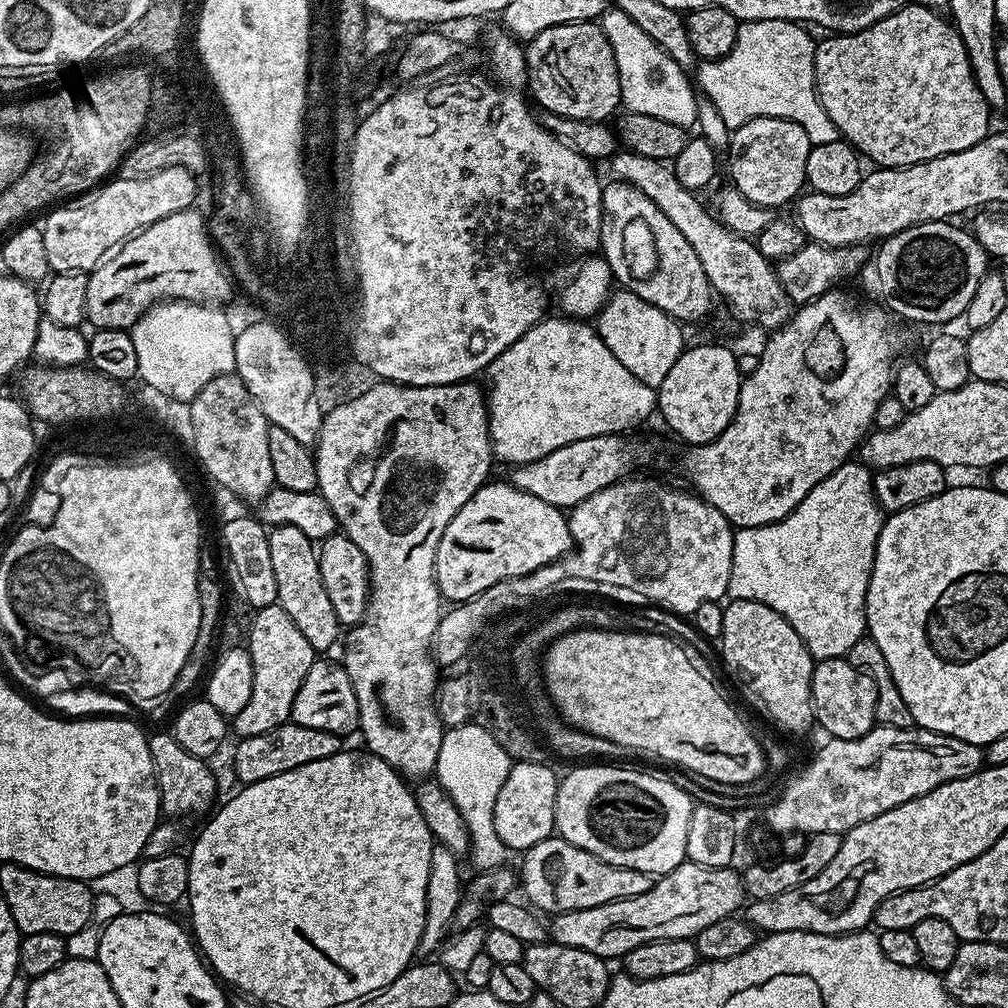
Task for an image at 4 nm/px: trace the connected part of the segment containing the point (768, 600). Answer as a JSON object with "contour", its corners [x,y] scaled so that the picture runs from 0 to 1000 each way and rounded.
{"contour":[[[856,458],[837,460],[831,466],[827,466],[827,470],[823,470],[815,478],[812,478],[812,482],[808,482],[808,486],[804,486],[804,490],[800,490],[800,494],[796,494],[796,498],[792,498],[792,502],[788,507],[780,510],[780,514],[776,514],[772,518],[761,520],[760,522],[735,524],[730,528],[730,533],[728,534],[728,558],[724,565],[722,591],[726,595],[756,597],[756,601],[764,601],[764,605],[768,605],[773,611],[778,611],[780,617],[784,617],[784,621],[788,621],[791,629],[798,634],[799,641],[804,645],[807,656],[810,657],[815,654],[840,652],[843,641],[847,641],[847,637],[851,637],[859,629],[859,620],[861,618],[861,614],[857,608],[859,589],[861,588],[861,578],[865,572],[865,563],[867,562],[867,550],[871,542],[871,534],[879,515],[877,505],[869,497],[867,482],[865,481],[866,471],[866,465],[862,464]]]}

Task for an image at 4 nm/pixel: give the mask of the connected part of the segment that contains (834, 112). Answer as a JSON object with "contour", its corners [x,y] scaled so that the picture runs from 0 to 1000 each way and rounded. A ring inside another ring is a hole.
{"contour":[[[912,2],[898,3],[887,14],[867,22],[863,27],[856,28],[854,32],[839,32],[836,34],[821,34],[810,45],[810,57],[808,58],[808,69],[810,70],[810,91],[811,97],[822,114],[823,120],[827,121],[832,134],[840,139],[854,156],[866,159],[866,164],[874,167],[898,167],[911,161],[919,161],[931,157],[935,153],[946,153],[950,149],[962,149],[976,136],[981,134],[980,115],[982,108],[978,97],[974,97],[974,89],[970,89],[968,78],[964,72],[964,66],[958,54],[958,46],[954,38],[948,33],[947,27],[934,13],[925,12]]]}

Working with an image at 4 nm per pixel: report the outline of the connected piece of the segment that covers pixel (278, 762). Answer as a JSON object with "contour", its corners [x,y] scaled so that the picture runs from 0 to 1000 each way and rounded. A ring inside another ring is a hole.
{"contour":[[[289,716],[276,720],[264,728],[243,730],[237,737],[234,747],[230,750],[230,758],[234,761],[234,770],[238,773],[239,779],[260,776],[284,764],[292,764],[304,756],[315,756],[319,752],[327,752],[339,742],[338,731],[323,724],[312,724]]]}

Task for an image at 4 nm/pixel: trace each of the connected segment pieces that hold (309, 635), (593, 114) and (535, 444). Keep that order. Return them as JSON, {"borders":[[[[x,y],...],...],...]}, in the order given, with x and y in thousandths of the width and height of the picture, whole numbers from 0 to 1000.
{"borders":[[[[283,520],[273,521],[267,527],[266,537],[268,538],[268,554],[272,561],[272,573],[276,576],[274,598],[280,601],[280,605],[284,605],[284,609],[288,609],[292,621],[296,621],[296,626],[304,633],[304,637],[308,637],[308,641],[314,649],[324,648],[321,646],[336,631],[338,634],[339,620],[335,609],[331,609],[331,600],[327,597],[327,592],[323,590],[323,581],[319,581],[319,565],[314,541],[308,534],[304,534],[304,530],[296,526],[296,522],[284,522]]],[[[580,22],[578,24],[555,24],[546,30],[538,30],[531,36],[530,39],[523,41],[522,44],[522,59],[524,61],[524,77],[522,87],[526,92],[528,90],[527,98],[537,103],[542,110],[548,111],[549,116],[561,115],[569,119],[590,119],[592,121],[602,120],[602,115],[610,116],[612,114],[611,106],[616,106],[617,100],[615,98],[615,78],[613,77],[613,65],[609,62],[609,50],[605,46],[605,42],[601,38],[598,27],[591,22]]],[[[559,312],[551,313],[545,313],[543,315],[534,318],[526,327],[522,327],[522,331],[518,331],[518,335],[514,335],[514,339],[510,339],[510,343],[503,345],[482,366],[482,374],[484,373],[485,379],[488,380],[488,389],[486,385],[482,393],[488,427],[488,447],[493,457],[501,456],[504,462],[525,460],[534,454],[542,454],[542,450],[554,446],[554,442],[565,442],[565,438],[573,438],[577,435],[622,430],[627,427],[623,425],[637,420],[646,409],[650,410],[653,405],[652,386],[641,383],[641,379],[637,379],[634,375],[629,375],[629,371],[625,371],[625,367],[621,367],[621,363],[617,363],[617,359],[613,359],[613,355],[609,355],[609,351],[605,351],[605,343],[601,343],[601,339],[597,339],[597,335],[591,330],[591,326],[586,320]]]]}

